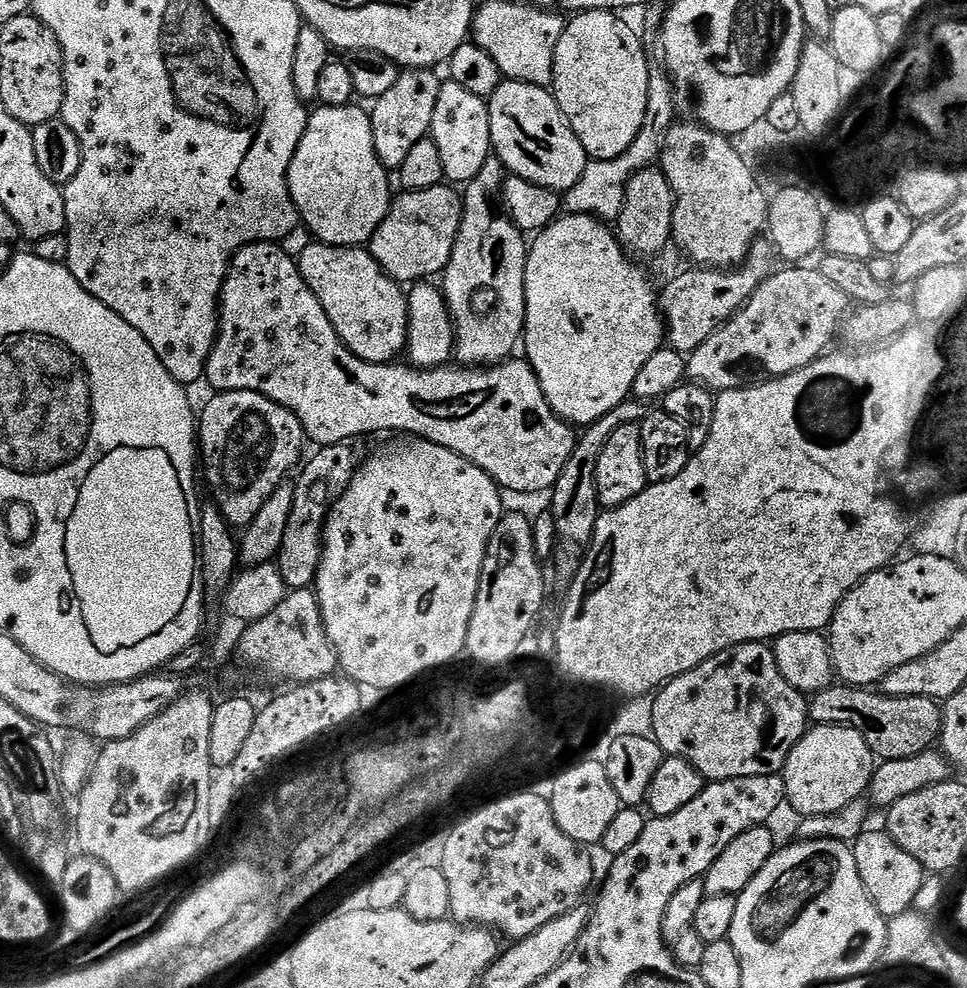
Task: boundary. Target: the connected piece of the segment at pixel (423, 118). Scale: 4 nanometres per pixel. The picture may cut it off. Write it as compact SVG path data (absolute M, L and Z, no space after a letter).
M413 68L401 71L398 82L394 82L391 90L386 90L386 94L378 97L370 108L372 118L372 129L374 130L374 150L378 154L380 161L389 170L399 170L402 162L406 162L406 157L410 154L413 146L418 146L431 133L434 122L434 106L438 106L438 94L440 93L441 77L436 77L437 73L431 68Z

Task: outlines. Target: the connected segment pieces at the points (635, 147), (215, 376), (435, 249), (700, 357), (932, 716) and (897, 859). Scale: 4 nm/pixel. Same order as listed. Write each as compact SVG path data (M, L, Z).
M660 66L649 67L650 86L646 98L648 117L644 120L638 138L618 158L609 160L589 159L586 170L570 191L563 193L562 204L573 216L595 216L597 220L616 222L626 198L627 183L634 174L643 168L651 168L659 161L665 131L672 127L678 116L676 107L676 89L672 86L672 77Z
M265 242L262 244L247 244L245 248L240 249L237 252L235 258L232 259L232 265L228 268L228 276L224 279L224 289L220 292L220 332L216 335L216 341L214 342L214 346L212 347L212 353L210 354L210 358L208 359L208 370L206 373L206 381L208 380L208 384L215 390L217 393L222 392L257 392L258 394L262 394L266 398L270 398L274 402L278 402L283 408L286 410L290 410L293 412L298 419L300 420L300 425L304 428L305 437L309 441L312 440L316 443L316 446L323 446L325 444L342 444L345 442L355 441L357 438L355 436L368 436L371 432L400 432L396 434L407 434L412 438L419 438L422 440L429 440L430 442L434 442L438 446L446 446L446 450L454 450L454 454L462 454L462 458L466 458L470 462L474 462L474 466L478 466L482 470L486 470L486 474L490 474L490 478L496 481L497 484L500 485L501 489L505 493L508 492L544 492L547 493L551 490L555 483L558 482L559 475L562 474L563 467L566 466L567 459L570 458L571 452L574 450L577 444L577 433L574 431L573 425L564 423L560 417L554 414L554 410L550 406L550 402L546 402L546 394L542 394L542 386L538 382L538 378L534 374L534 370L530 365L528 365L527 359L519 358L520 360L516 360L517 358L509 358L507 360L501 360L498 364L493 364L491 366L455 366L456 368L452 368L453 366L443 366L441 368L414 368L409 366L404 362L389 362L386 364L371 364L370 362L366 362L362 358L358 358L353 354L351 350L345 346L342 342L342 338L336 333L334 330L334 326L330 322L330 318L326 318L326 310L322 310L322 302L318 298L314 298L314 290L310 290L310 286L306 286L306 282L300 276L300 266L299 263L293 257L287 256L284 252L283 247L279 243L276 242Z
M447 183L430 190L401 191L393 199L391 210L372 236L372 257L390 279L404 286L439 277L454 250L463 209L461 193Z
M788 266L788 269L775 271L759 284L747 303L731 316L719 330L715 331L692 353L686 362L687 375L697 383L711 388L713 391L728 391L739 387L740 380L734 377L732 369L746 360L756 360L772 376L785 376L804 369L816 359L819 359L827 348L836 332L839 331L843 320L847 317L852 306L849 297L831 285L822 276L818 268L808 266Z
M836 682L829 687L823 688L822 691L815 693L808 700L808 719L813 725L837 724L838 726L858 730L858 734L862 734L862 738L866 738L873 756L881 761L910 758L919 752L929 751L939 741L943 717L944 713L941 705L930 698L922 698L921 696L885 696L879 691L843 682Z
M884 830L861 832L851 845L851 849L854 862L858 862L858 878L862 878L866 894L870 894L874 906L878 906L880 913L885 918L900 918L905 912L913 911L914 896L922 888L926 875L918 858L906 854L906 850L902 850L902 846L898 846L898 842L894 842L894 838L890 838Z

